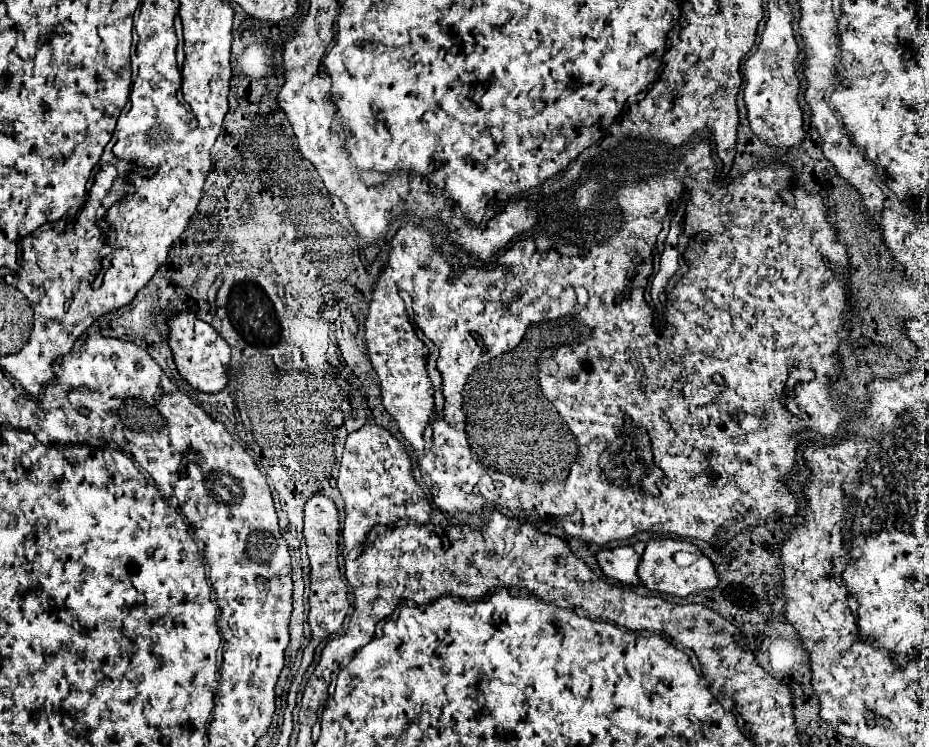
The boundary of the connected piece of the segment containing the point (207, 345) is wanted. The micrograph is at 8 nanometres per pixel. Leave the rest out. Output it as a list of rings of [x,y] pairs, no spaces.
[[[183,311],[173,315],[169,321],[169,347],[173,351],[173,361],[179,375],[189,381],[197,391],[219,393],[227,385],[227,369],[231,359],[231,349],[227,341],[205,321],[201,321],[193,311]]]

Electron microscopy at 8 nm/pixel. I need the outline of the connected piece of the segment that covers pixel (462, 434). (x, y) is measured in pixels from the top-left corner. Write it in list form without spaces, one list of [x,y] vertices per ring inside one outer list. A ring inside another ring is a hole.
[[[701,141],[695,149],[691,149],[679,163],[677,167],[670,164],[671,168],[667,168],[665,175],[667,177],[659,177],[659,189],[655,189],[655,197],[651,197],[651,209],[647,209],[647,213],[643,213],[641,219],[637,219],[637,223],[631,223],[631,245],[623,247],[615,247],[615,263],[613,263],[613,273],[615,273],[615,283],[611,285],[611,289],[603,289],[603,285],[595,285],[595,289],[587,289],[587,281],[583,281],[583,273],[587,273],[587,257],[561,257],[557,251],[549,251],[549,253],[537,253],[535,249],[535,241],[519,241],[513,243],[497,261],[496,266],[489,267],[485,271],[485,267],[467,267],[459,277],[453,277],[453,271],[449,269],[449,265],[445,263],[441,253],[431,251],[433,249],[433,233],[419,229],[417,225],[409,223],[407,227],[401,227],[397,231],[397,235],[391,241],[391,255],[389,255],[389,265],[387,269],[383,269],[381,277],[375,283],[373,289],[373,297],[369,303],[369,315],[365,321],[367,333],[367,349],[369,349],[369,357],[371,363],[375,365],[375,371],[381,379],[381,395],[383,395],[383,405],[389,411],[389,415],[393,417],[393,425],[388,429],[391,434],[397,438],[400,443],[406,445],[412,459],[412,471],[416,481],[419,484],[419,465],[416,462],[417,453],[413,449],[417,449],[419,453],[425,453],[421,457],[421,477],[425,487],[431,493],[433,503],[441,509],[447,511],[449,515],[453,515],[455,511],[465,511],[465,513],[482,513],[477,515],[468,515],[459,513],[459,519],[465,520],[465,523],[472,527],[483,527],[488,521],[490,509],[485,507],[505,507],[509,511],[523,511],[527,515],[537,515],[537,517],[565,517],[565,515],[573,515],[577,509],[581,509],[581,519],[577,521],[559,521],[559,527],[565,533],[571,533],[571,537],[579,537],[583,541],[593,541],[597,545],[605,545],[609,541],[615,539],[629,539],[641,531],[651,531],[651,533],[669,533],[669,535],[679,535],[679,537],[691,537],[691,539],[701,539],[701,533],[729,533],[729,535],[737,535],[741,533],[745,527],[757,525],[757,523],[765,523],[765,519],[769,515],[773,515],[779,507],[779,469],[787,469],[787,453],[789,447],[795,447],[795,433],[811,433],[809,439],[833,439],[836,435],[838,427],[844,420],[845,409],[841,403],[835,403],[831,399],[831,387],[827,391],[827,379],[837,381],[839,379],[839,369],[837,369],[837,361],[835,361],[835,351],[839,345],[839,333],[841,333],[841,323],[845,321],[845,283],[849,279],[849,261],[847,261],[847,251],[845,245],[837,243],[835,239],[835,231],[831,227],[831,223],[827,221],[827,207],[823,205],[821,197],[811,197],[809,193],[805,193],[799,185],[795,172],[781,165],[769,165],[769,167],[761,167],[761,169],[751,169],[749,173],[745,173],[743,177],[733,179],[725,189],[719,187],[716,175],[715,162],[712,159],[712,150],[709,147],[709,141]],[[788,190],[795,195],[795,207],[785,205],[779,199],[779,191]],[[681,192],[687,193],[687,201],[683,199],[673,221],[671,221],[671,231],[667,235],[664,243],[664,251],[661,255],[661,263],[659,263],[659,271],[655,273],[653,281],[651,281],[651,297],[655,303],[655,311],[661,319],[663,315],[663,307],[659,301],[659,295],[665,291],[667,281],[680,270],[683,279],[679,279],[671,291],[671,297],[667,299],[667,311],[665,311],[665,327],[661,325],[653,325],[653,309],[649,307],[649,303],[643,297],[645,291],[645,281],[651,275],[651,261],[655,255],[655,243],[657,243],[657,235],[663,229],[663,219],[669,215],[669,207],[677,205],[681,199]],[[685,215],[685,235],[691,239],[691,245],[687,247],[687,253],[683,253],[683,259],[679,260],[678,236],[679,229],[682,229],[682,219]],[[697,233],[709,233],[707,239],[697,241],[695,235]],[[581,285],[589,291],[589,301],[587,305],[583,305],[581,309],[577,309],[577,297],[575,297],[575,287]],[[413,322],[421,327],[421,331],[417,328],[413,329]],[[471,333],[479,333],[481,341],[487,343],[487,350],[483,353],[482,348],[478,346],[475,339],[470,338]],[[553,357],[559,363],[559,371],[557,375],[549,377],[549,375],[541,375],[539,371],[539,359],[547,359]],[[789,365],[791,367],[807,367],[813,369],[817,373],[815,381],[811,383],[803,383],[803,385],[795,386],[795,401],[803,411],[807,413],[807,417],[811,417],[811,421],[803,421],[799,417],[785,409],[785,381],[789,377]],[[713,375],[721,375],[723,377],[723,387],[713,383]],[[631,417],[633,425],[639,425],[643,429],[647,429],[651,443],[653,443],[653,455],[655,461],[659,463],[659,467],[663,469],[663,477],[656,482],[657,488],[660,491],[658,497],[648,495],[637,495],[633,499],[623,499],[623,497],[615,497],[609,483],[605,483],[605,479],[601,477],[601,469],[597,467],[597,457],[599,453],[603,453],[609,443],[613,443],[616,438],[616,433],[625,433],[623,423],[625,419]],[[443,418],[443,421],[437,421],[431,426],[433,419],[438,420]]]

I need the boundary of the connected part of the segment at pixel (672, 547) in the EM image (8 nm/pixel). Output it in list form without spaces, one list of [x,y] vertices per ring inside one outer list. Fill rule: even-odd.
[[[651,539],[645,547],[645,553],[643,553],[643,559],[639,563],[639,579],[645,587],[653,589],[653,591],[661,591],[661,593],[671,593],[671,595],[679,595],[679,597],[687,597],[695,591],[705,591],[705,589],[713,589],[717,585],[717,573],[715,573],[715,567],[713,563],[701,553],[701,551],[695,551],[693,549],[695,543],[691,541],[681,541],[681,539]],[[677,551],[689,551],[689,553],[695,553],[697,559],[687,565],[687,567],[681,567],[675,563],[673,555]]]

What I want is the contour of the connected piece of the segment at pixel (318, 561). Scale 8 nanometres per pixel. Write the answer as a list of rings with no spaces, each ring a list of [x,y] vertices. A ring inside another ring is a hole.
[[[313,495],[305,503],[305,527],[303,535],[307,541],[307,555],[311,561],[311,595],[309,595],[309,627],[311,627],[311,643],[305,649],[305,657],[311,657],[315,647],[335,633],[341,631],[343,619],[349,609],[347,599],[347,579],[341,577],[339,571],[339,511],[337,505],[325,495]]]

